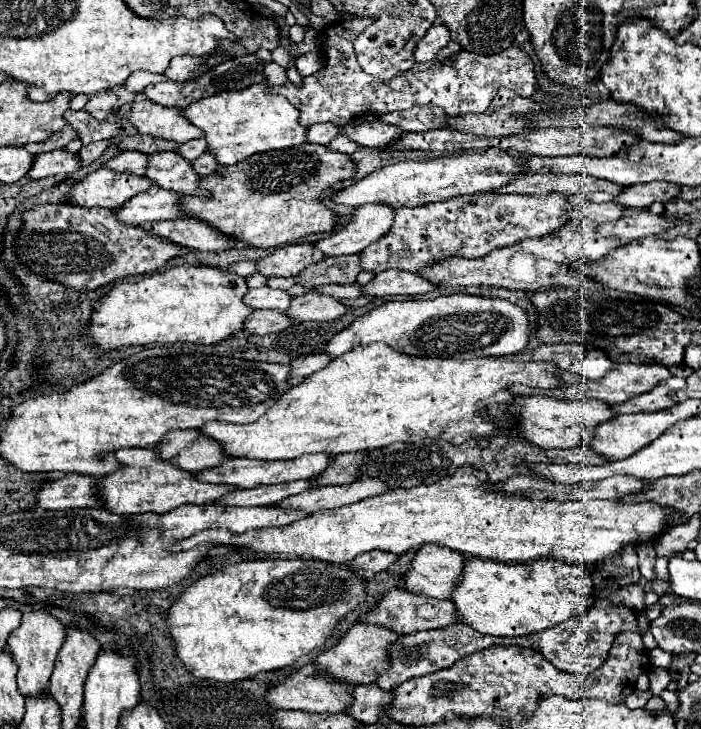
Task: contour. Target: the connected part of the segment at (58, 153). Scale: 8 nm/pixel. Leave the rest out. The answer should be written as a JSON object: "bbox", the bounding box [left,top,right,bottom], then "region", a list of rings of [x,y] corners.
{"bbox":[28,150,80,180],"region":[[[52,150],[44,154],[34,154],[32,168],[28,170],[28,178],[40,180],[56,174],[72,174],[80,168],[78,164],[78,154],[70,154],[64,150]]]}

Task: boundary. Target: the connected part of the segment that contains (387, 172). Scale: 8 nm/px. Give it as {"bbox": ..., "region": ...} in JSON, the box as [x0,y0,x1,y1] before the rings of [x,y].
{"bbox":[330,148,518,208],"region":[[[490,148],[480,154],[454,154],[424,162],[396,162],[364,176],[362,180],[350,184],[344,190],[330,194],[330,200],[334,204],[344,204],[352,208],[374,202],[388,204],[392,208],[424,206],[430,202],[442,202],[462,194],[498,190],[512,178],[518,178],[518,156],[510,156],[508,152],[498,152],[496,148]]]}

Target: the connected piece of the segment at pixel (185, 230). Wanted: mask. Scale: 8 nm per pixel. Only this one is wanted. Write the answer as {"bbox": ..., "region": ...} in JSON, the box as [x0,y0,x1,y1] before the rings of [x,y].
{"bbox":[152,220,236,250],"region":[[[166,220],[166,222],[156,222],[152,226],[152,236],[168,240],[176,246],[182,248],[192,248],[192,250],[228,250],[236,242],[232,238],[226,238],[224,234],[216,232],[208,224],[200,224],[198,220]]]}

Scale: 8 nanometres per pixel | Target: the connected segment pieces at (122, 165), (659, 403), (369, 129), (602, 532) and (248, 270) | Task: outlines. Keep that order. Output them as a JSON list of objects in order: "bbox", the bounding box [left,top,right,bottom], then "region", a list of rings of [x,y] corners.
[{"bbox":[104,152,146,176],"region":[[[120,152],[114,158],[110,158],[108,162],[104,162],[106,168],[114,170],[114,172],[124,172],[124,174],[136,174],[136,176],[144,176],[144,168],[146,168],[146,154],[142,152]]]},{"bbox":[610,386,674,414],"region":[[[656,386],[652,392],[634,396],[622,404],[612,404],[610,408],[614,414],[636,414],[636,412],[658,412],[670,406],[674,406],[674,400],[662,392],[662,386]]]},{"bbox":[340,120,402,148],"region":[[[374,120],[374,122],[362,122],[358,126],[344,124],[344,126],[340,126],[340,134],[350,138],[352,142],[356,142],[358,146],[384,148],[386,144],[390,144],[390,140],[398,140],[398,136],[402,136],[402,130],[392,124]]]},{"bbox":[178,466,682,568],"region":[[[470,466],[460,468],[456,474],[442,478],[442,482],[432,486],[414,486],[414,488],[398,488],[388,490],[382,496],[370,496],[360,502],[334,508],[334,510],[318,510],[308,514],[302,520],[296,520],[282,528],[266,528],[266,530],[248,530],[244,534],[234,534],[230,530],[206,530],[198,532],[188,540],[178,542],[180,550],[196,548],[202,544],[224,544],[230,548],[242,548],[248,552],[264,552],[264,554],[294,554],[294,556],[310,556],[314,560],[322,560],[328,564],[348,564],[354,556],[368,550],[382,550],[392,554],[404,554],[410,548],[420,548],[428,542],[438,542],[450,550],[458,550],[462,554],[492,558],[500,562],[530,562],[542,558],[558,558],[560,562],[576,562],[586,568],[594,568],[598,560],[604,556],[618,556],[618,552],[626,544],[646,542],[658,536],[666,526],[682,520],[670,508],[658,508],[658,504],[642,502],[642,504],[622,504],[618,500],[526,500],[520,496],[498,496],[488,486],[486,472],[474,470]]]},{"bbox":[228,262,254,278],"region":[[[236,262],[236,264],[232,264],[232,266],[228,268],[228,272],[246,278],[246,276],[254,274],[254,262]]]}]

